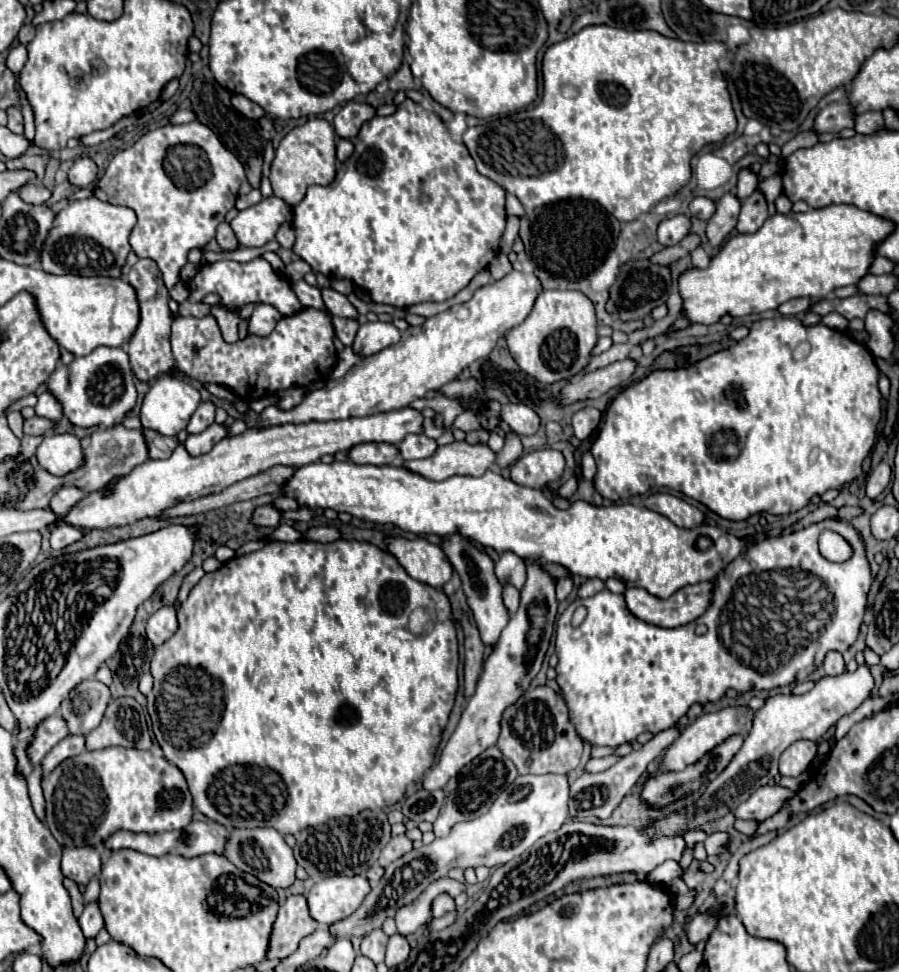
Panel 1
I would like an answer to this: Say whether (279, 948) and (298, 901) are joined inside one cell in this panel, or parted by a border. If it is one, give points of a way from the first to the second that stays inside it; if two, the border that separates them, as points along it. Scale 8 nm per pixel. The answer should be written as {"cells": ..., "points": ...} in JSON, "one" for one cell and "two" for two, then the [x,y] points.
{"cells":"one","points":[[286,925]]}

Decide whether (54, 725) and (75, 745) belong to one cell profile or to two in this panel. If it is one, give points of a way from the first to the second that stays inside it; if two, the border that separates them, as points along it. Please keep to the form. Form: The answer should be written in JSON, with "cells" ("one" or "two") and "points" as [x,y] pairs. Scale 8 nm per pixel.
{"cells":"two","points":[[40,765],[41,760],[49,753],[49,750],[51,750],[53,746],[56,746],[61,740],[63,740],[63,738],[66,738],[69,735]]}

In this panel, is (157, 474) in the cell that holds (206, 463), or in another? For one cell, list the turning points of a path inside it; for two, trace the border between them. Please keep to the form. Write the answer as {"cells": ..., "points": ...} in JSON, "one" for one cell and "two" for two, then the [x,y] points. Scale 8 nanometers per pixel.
{"cells":"one","points":[[174,477]]}

